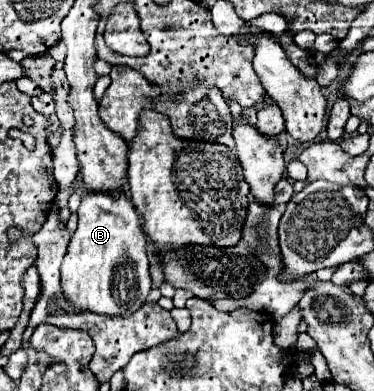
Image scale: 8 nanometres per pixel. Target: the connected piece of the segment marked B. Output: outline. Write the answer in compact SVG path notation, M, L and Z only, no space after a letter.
M84 193L78 229L62 261L62 293L76 313L92 311L106 317L130 317L146 303L150 293L146 235L126 195L116 199L104 193Z

